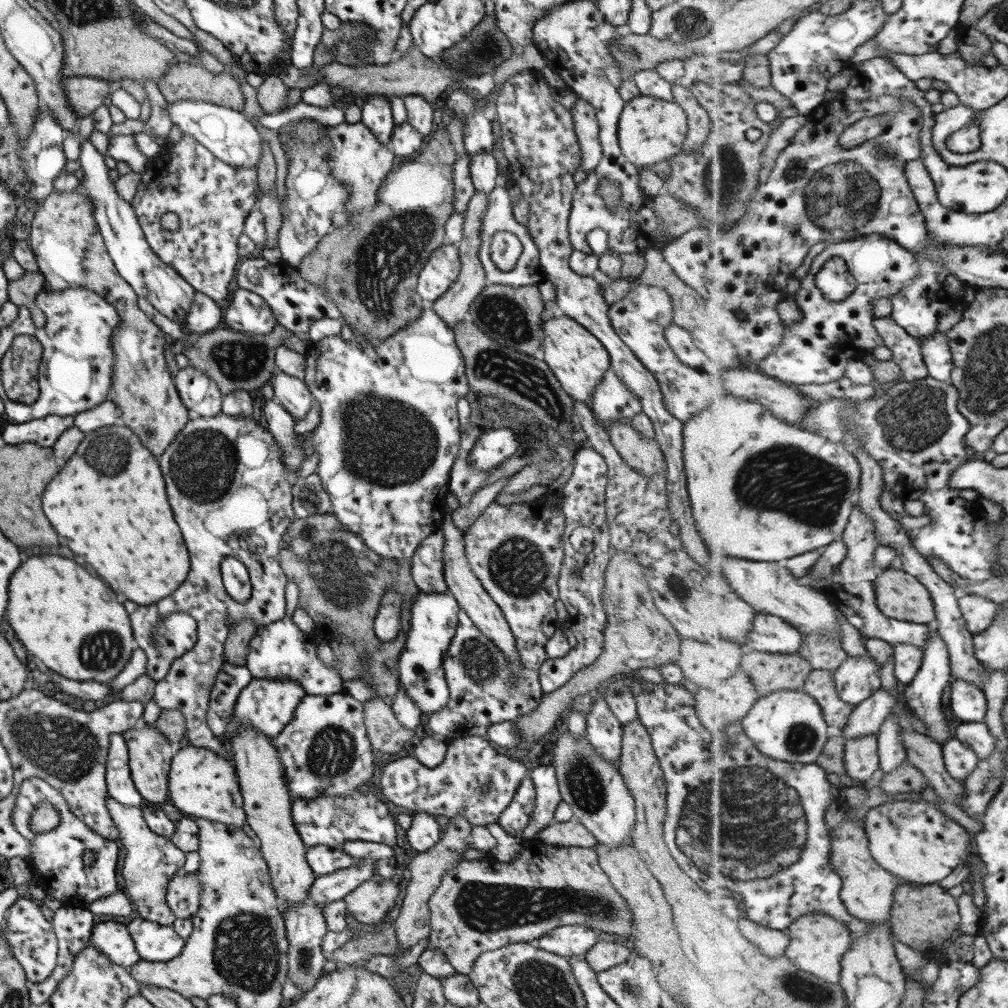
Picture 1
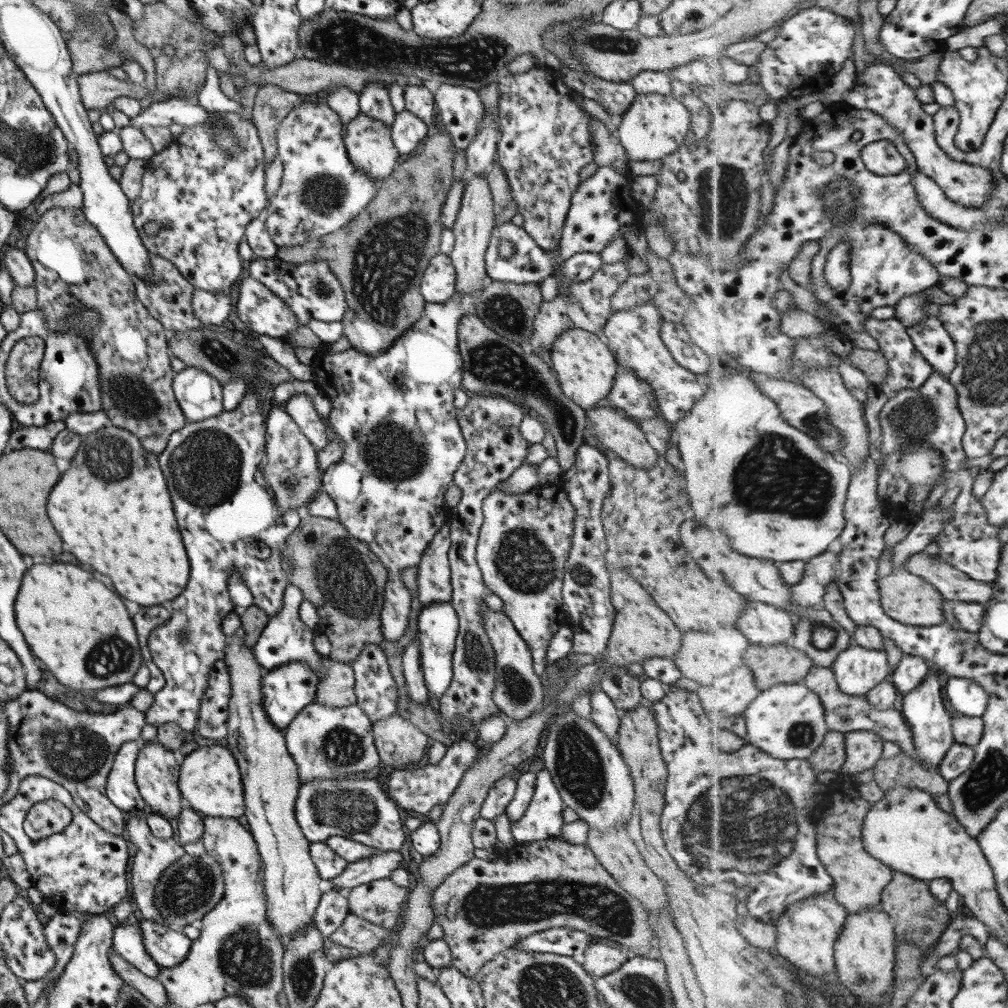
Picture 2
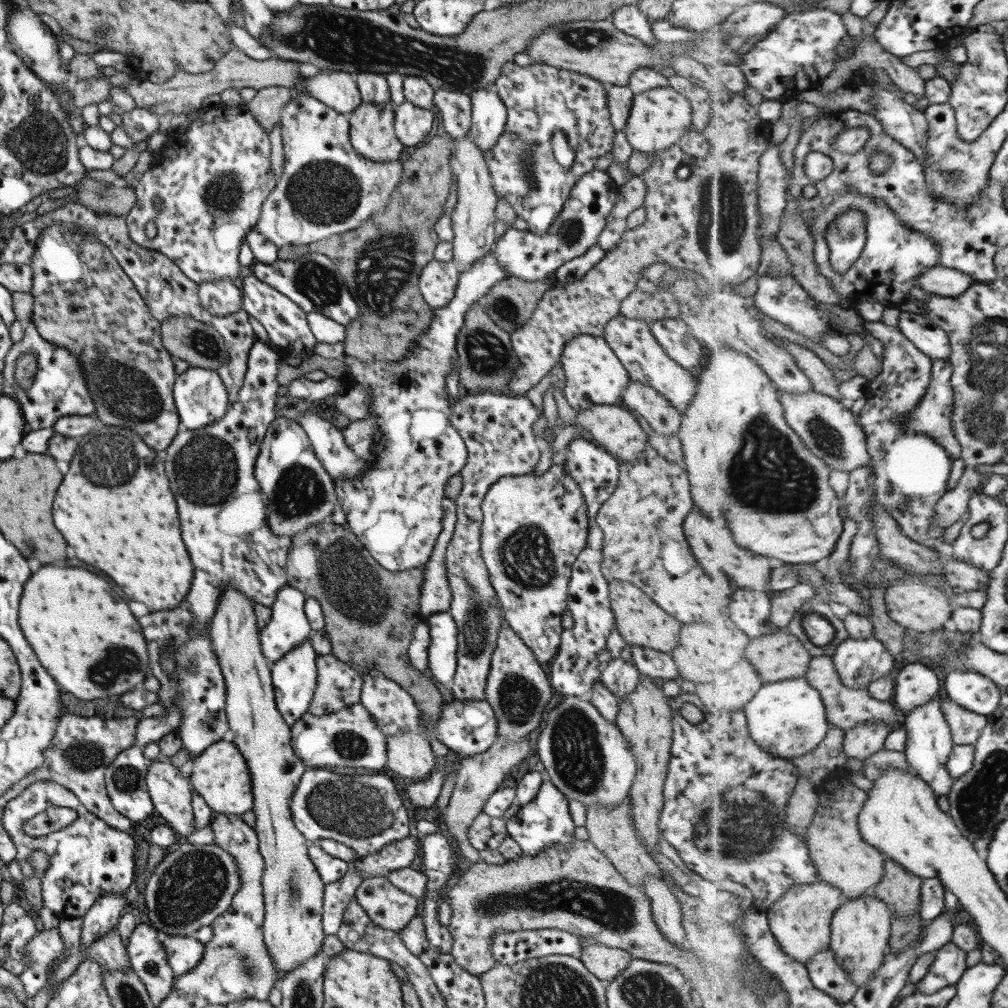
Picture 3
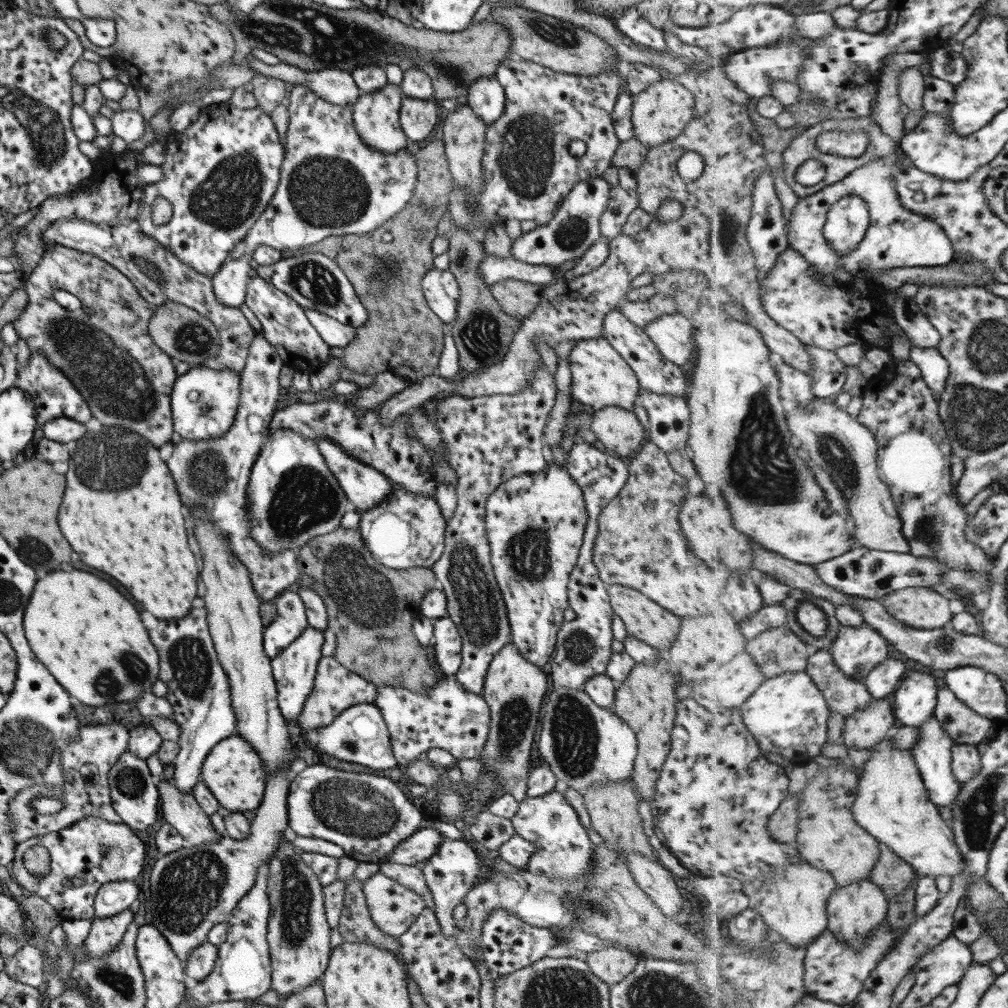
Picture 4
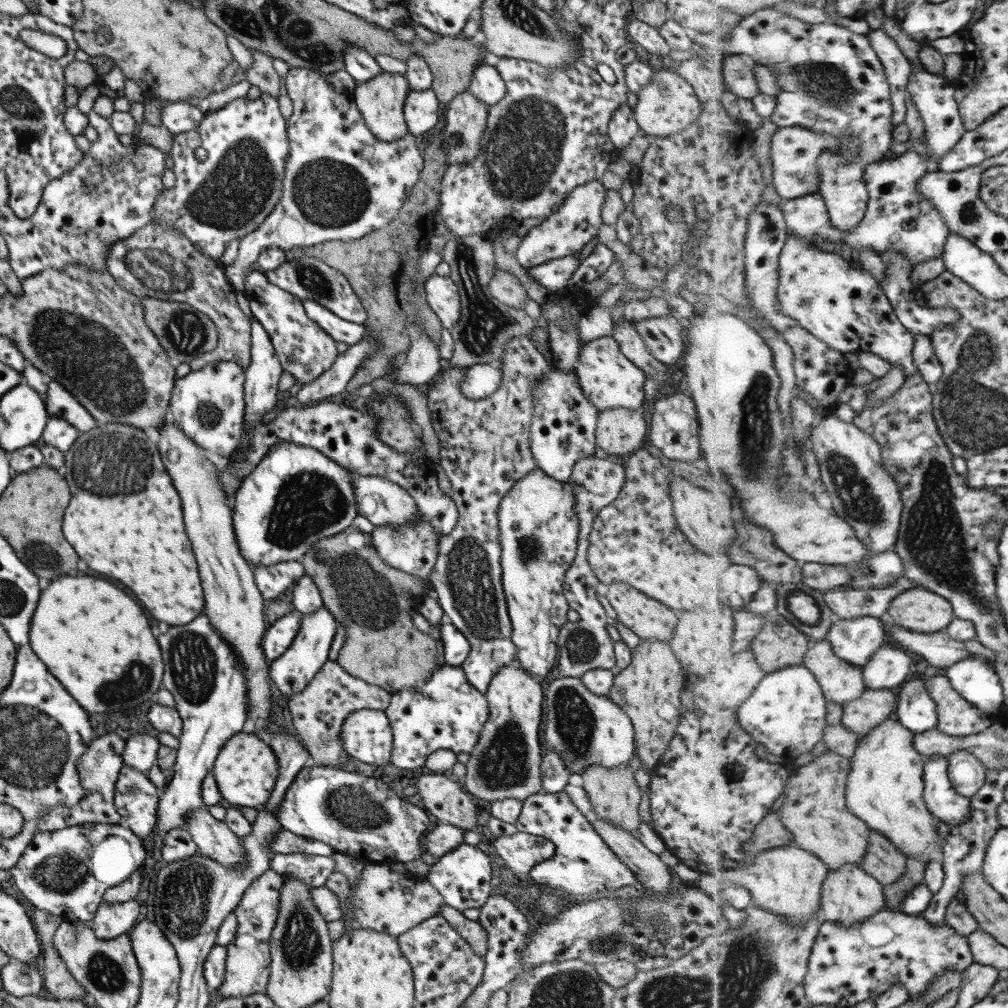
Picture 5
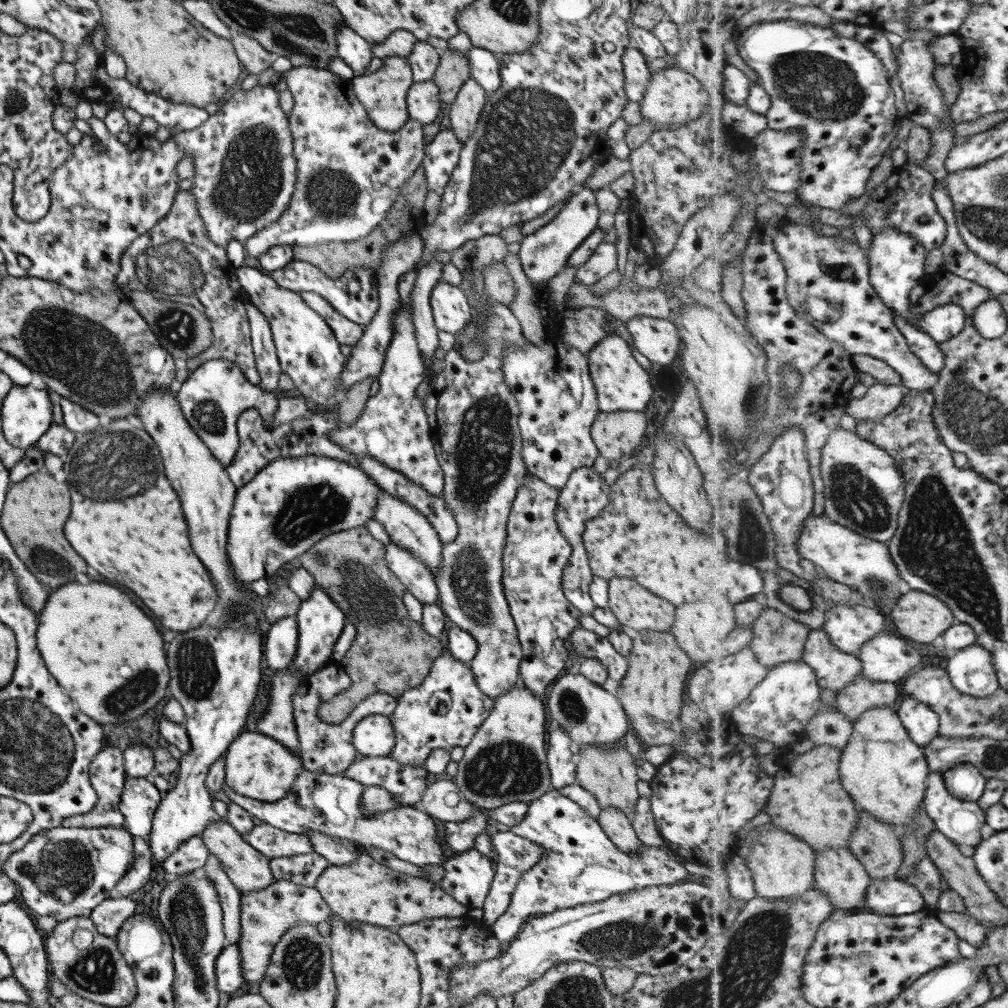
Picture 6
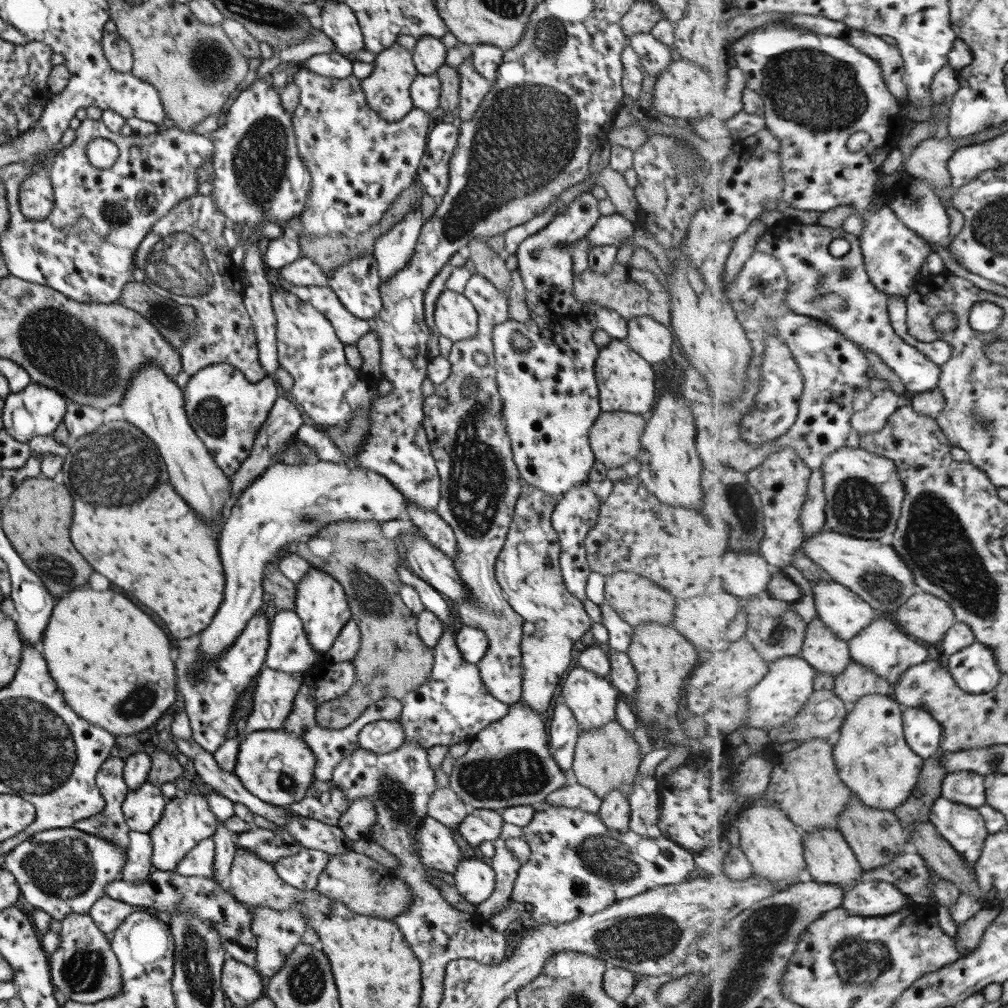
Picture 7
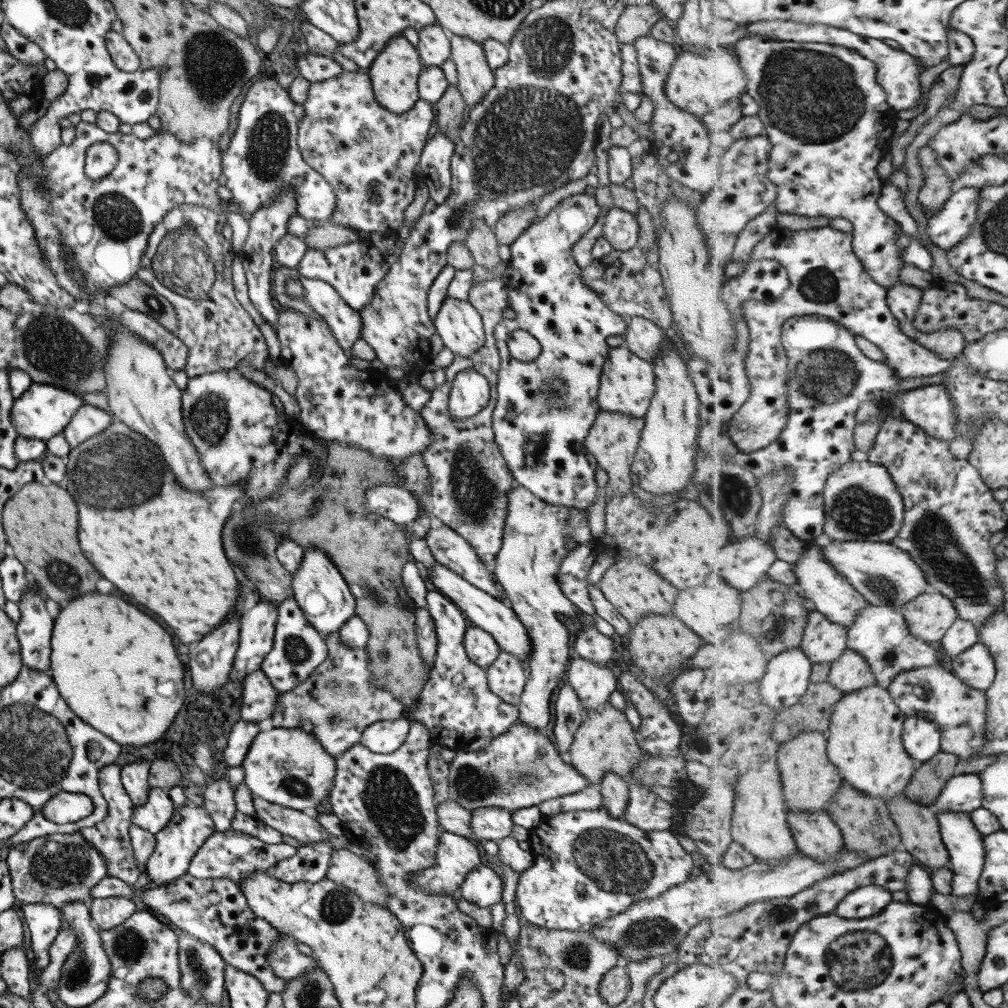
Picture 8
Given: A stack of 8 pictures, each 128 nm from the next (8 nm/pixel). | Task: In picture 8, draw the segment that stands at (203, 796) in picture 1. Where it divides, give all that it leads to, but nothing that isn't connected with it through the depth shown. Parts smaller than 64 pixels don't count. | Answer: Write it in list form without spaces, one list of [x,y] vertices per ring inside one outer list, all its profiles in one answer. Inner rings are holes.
[[[273,728],[267,731],[260,731],[251,741],[241,761],[244,778],[242,784],[247,787],[253,797],[263,798],[264,801],[290,808],[293,811],[312,813],[323,797],[329,796],[329,781],[334,776],[334,762],[329,754],[323,751],[319,742],[308,733],[300,729]]]

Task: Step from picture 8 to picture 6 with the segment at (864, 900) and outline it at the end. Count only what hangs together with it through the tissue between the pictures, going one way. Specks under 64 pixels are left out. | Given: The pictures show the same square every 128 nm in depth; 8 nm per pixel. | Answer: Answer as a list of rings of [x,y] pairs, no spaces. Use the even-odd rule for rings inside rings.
[[[897,877],[872,878],[867,894],[865,911],[882,915],[903,915],[924,910],[927,907],[921,891]]]

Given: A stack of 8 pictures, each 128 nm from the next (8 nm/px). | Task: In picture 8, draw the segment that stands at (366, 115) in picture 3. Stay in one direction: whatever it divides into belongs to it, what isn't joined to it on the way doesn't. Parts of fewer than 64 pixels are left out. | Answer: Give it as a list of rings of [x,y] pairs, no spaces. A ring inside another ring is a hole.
[[[397,34],[397,36],[390,38],[366,70],[369,82],[371,82],[373,98],[379,106],[383,106],[385,110],[389,110],[393,114],[407,112],[419,98],[417,79],[421,70],[422,64],[419,60],[419,54],[416,46],[413,46],[409,41],[408,35]]]

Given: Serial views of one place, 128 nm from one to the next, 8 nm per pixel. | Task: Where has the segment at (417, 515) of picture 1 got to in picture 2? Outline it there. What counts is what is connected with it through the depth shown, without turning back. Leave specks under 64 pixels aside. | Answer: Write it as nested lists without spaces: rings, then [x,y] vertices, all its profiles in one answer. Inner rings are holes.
[[[474,293],[473,295],[453,294],[449,300],[442,304],[427,303],[423,307],[423,314],[415,321],[415,324],[411,325],[411,328],[403,331],[403,333],[393,341],[393,344],[389,345],[381,354],[370,356],[358,353],[351,347],[341,352],[332,353],[327,349],[327,344],[322,344],[321,349],[315,350],[315,356],[313,356],[313,361],[309,366],[312,370],[315,386],[317,386],[319,391],[331,402],[331,411],[329,411],[325,419],[329,421],[333,436],[343,444],[343,454],[341,458],[327,466],[322,472],[321,490],[333,502],[337,510],[336,519],[341,523],[341,526],[343,526],[347,534],[364,542],[367,548],[377,557],[377,560],[387,569],[389,586],[385,587],[382,594],[383,604],[381,605],[381,611],[379,611],[379,630],[381,630],[383,640],[389,640],[389,642],[401,638],[401,634],[405,632],[410,610],[409,591],[404,587],[403,582],[401,582],[399,573],[401,573],[401,569],[416,565],[420,561],[421,553],[423,553],[423,549],[427,548],[427,543],[431,541],[433,535],[451,515],[448,506],[444,502],[443,494],[445,494],[447,487],[450,486],[452,474],[466,453],[466,444],[458,422],[456,421],[457,408],[453,404],[453,392],[462,388],[460,385],[462,361],[458,344],[456,343],[457,325],[459,324],[459,317],[472,312],[473,308],[475,308],[474,303],[476,302],[477,294],[478,293]]]

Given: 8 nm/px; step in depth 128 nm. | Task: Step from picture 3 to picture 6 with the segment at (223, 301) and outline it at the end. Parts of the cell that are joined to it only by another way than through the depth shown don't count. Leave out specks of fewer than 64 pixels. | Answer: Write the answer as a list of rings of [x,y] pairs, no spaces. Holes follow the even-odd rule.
[[[299,65],[292,66],[282,80],[293,96],[288,128],[296,166],[295,186],[287,209],[283,209],[279,218],[241,243],[245,256],[252,260],[257,260],[271,246],[352,242],[367,237],[386,218],[398,197],[399,189],[420,166],[423,158],[423,124],[408,118],[395,132],[379,130],[357,100],[350,79],[342,79],[329,70]]]

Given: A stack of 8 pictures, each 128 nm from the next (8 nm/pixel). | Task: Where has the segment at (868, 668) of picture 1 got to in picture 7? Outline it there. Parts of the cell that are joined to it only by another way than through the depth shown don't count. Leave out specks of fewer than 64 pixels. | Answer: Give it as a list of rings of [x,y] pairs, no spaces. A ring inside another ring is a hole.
[[[835,580],[817,582],[814,591],[818,616],[848,643],[880,615],[866,599]]]

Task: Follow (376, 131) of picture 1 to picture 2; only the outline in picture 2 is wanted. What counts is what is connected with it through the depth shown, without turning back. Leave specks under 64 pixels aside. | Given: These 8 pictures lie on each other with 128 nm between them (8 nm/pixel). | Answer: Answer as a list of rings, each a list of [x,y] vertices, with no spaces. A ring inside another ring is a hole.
[[[380,82],[365,84],[365,88],[358,94],[358,107],[361,114],[377,120],[380,124],[390,126],[393,122],[395,112],[388,97],[388,90]]]

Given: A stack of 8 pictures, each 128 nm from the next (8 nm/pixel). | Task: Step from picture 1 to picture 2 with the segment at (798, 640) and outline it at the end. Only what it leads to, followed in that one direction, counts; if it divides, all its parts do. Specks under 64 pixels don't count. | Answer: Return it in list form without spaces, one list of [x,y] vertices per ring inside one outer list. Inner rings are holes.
[[[747,600],[747,608],[739,618],[737,628],[745,634],[751,645],[775,646],[791,643],[795,636],[796,619],[793,614],[767,602],[753,602]]]

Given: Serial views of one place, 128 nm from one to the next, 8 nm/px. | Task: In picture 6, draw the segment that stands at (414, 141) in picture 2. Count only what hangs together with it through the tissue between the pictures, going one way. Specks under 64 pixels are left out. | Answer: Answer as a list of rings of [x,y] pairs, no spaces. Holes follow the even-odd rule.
[[[432,80],[412,82],[405,97],[408,118],[419,124],[431,124],[439,112],[439,101],[438,88]]]

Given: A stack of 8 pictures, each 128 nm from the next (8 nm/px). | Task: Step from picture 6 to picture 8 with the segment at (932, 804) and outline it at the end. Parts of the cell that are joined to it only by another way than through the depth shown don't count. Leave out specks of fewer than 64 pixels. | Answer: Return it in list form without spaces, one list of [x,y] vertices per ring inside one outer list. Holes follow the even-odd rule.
[[[937,811],[942,840],[951,856],[953,878],[953,894],[957,897],[978,896],[979,881],[982,880],[983,869],[986,868],[986,844],[983,833],[975,825],[970,812]]]

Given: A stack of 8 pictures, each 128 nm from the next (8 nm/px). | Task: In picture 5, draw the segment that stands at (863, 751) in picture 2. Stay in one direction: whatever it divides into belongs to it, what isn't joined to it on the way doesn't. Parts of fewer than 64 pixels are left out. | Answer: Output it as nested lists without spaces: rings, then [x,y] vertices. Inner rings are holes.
[[[867,688],[866,693],[854,702],[843,706],[842,724],[849,731],[863,738],[873,733],[883,721],[895,716],[898,706],[898,691],[893,689],[873,690]]]

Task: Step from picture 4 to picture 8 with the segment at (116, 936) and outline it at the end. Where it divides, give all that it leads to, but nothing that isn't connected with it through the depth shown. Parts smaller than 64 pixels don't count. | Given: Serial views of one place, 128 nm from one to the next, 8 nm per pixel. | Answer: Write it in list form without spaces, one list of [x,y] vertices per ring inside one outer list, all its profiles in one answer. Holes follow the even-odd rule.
[[[123,896],[92,898],[88,912],[100,930],[111,930],[135,912],[135,904]]]

